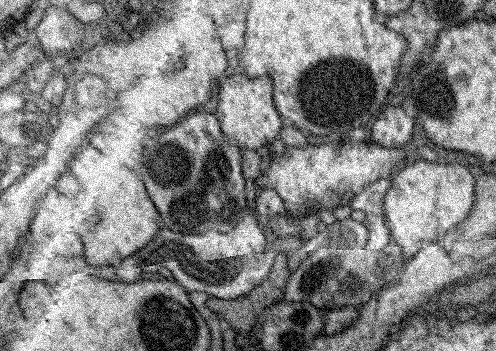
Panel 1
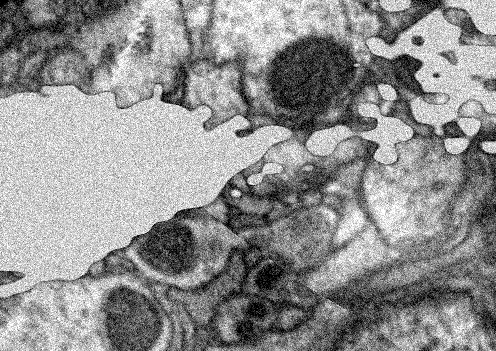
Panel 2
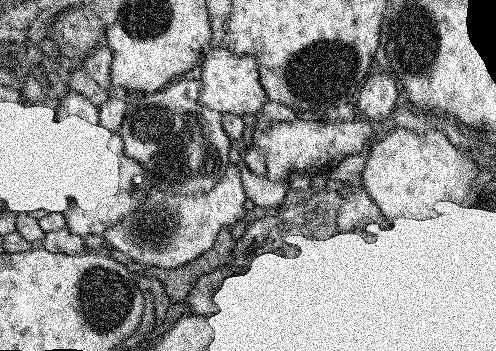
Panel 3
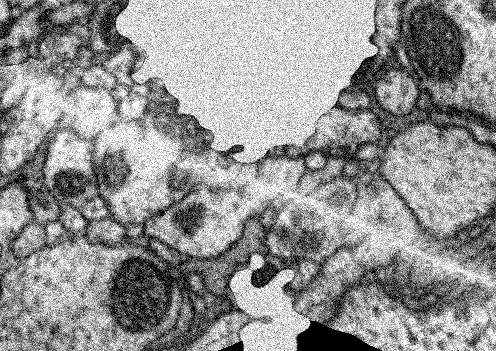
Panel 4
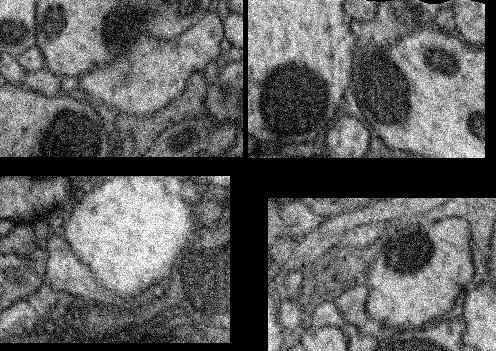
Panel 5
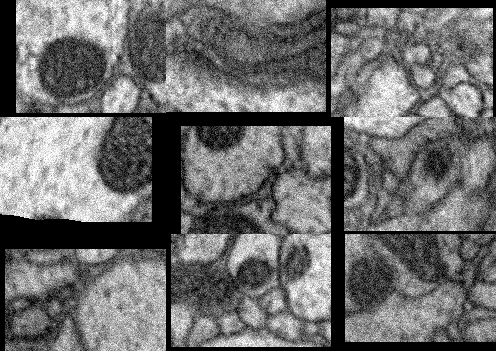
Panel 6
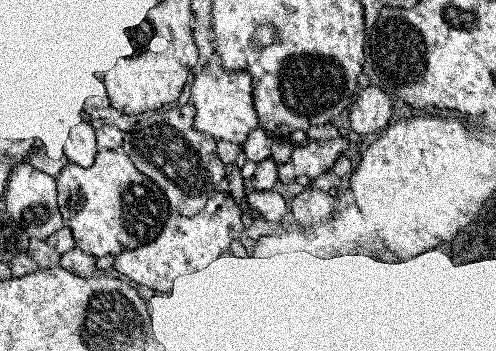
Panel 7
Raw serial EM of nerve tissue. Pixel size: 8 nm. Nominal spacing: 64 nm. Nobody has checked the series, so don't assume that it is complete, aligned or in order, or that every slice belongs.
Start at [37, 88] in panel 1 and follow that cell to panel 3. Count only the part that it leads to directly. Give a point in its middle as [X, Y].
[55, 0]

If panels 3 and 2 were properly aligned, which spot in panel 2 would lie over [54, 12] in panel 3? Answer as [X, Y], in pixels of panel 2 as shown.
[44, 55]

